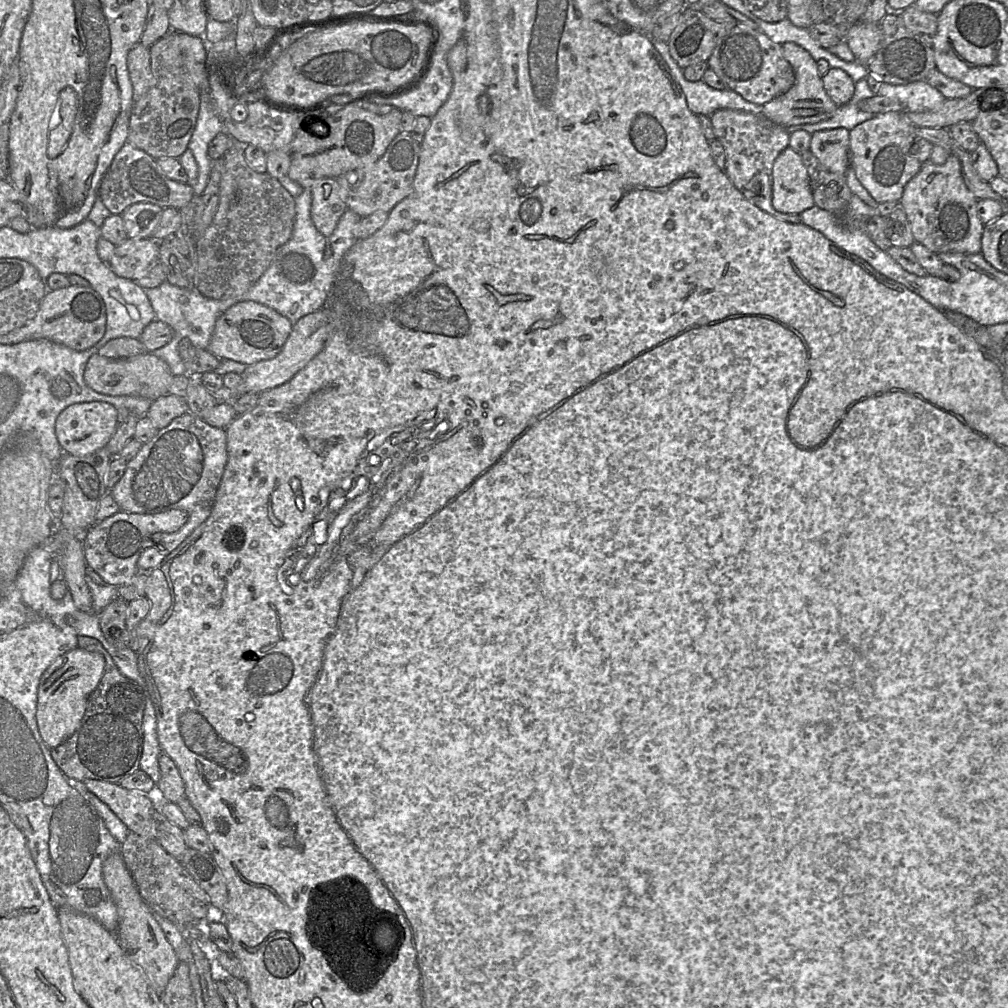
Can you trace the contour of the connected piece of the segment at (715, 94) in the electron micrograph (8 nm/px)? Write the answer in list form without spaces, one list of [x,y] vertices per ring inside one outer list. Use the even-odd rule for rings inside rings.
[[[669,55],[669,57],[672,60],[668,61],[668,67],[675,78],[675,80],[680,85],[685,98],[686,103],[689,108],[689,110],[694,113],[695,115],[706,115],[709,116],[712,115],[715,111],[719,109],[731,109],[731,110],[739,110],[744,112],[749,112],[752,114],[762,114],[763,105],[758,105],[751,103],[747,100],[745,100],[741,95],[736,93],[735,91],[731,89],[724,89],[724,90],[716,90],[714,88],[711,88],[708,86],[703,80],[692,82],[687,80],[684,77],[684,71],[681,69],[678,64],[675,62],[675,60]]]

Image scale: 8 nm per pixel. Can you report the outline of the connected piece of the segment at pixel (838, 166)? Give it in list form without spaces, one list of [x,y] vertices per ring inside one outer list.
[[[846,128],[821,130],[811,135],[810,150],[828,171],[846,175],[850,167],[850,134]]]

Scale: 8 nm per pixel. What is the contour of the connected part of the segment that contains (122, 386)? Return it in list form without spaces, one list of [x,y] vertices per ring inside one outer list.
[[[149,352],[125,359],[110,359],[95,353],[86,363],[83,378],[89,388],[100,394],[139,396],[154,401],[168,393],[173,375],[165,361]]]

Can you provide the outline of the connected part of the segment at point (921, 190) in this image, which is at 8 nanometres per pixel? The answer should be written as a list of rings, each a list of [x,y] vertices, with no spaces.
[[[949,155],[941,165],[930,161],[922,163],[918,173],[905,185],[899,206],[906,213],[914,242],[922,244],[935,254],[975,254],[981,252],[984,228],[977,214],[977,200],[965,185],[959,159]]]

